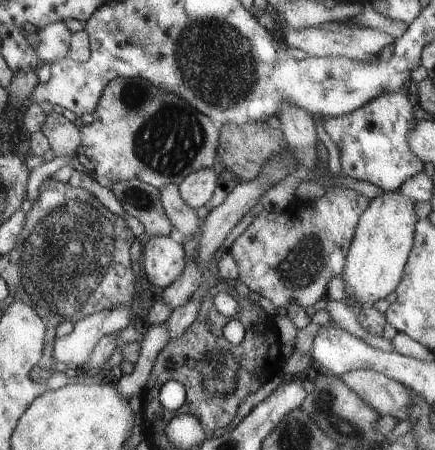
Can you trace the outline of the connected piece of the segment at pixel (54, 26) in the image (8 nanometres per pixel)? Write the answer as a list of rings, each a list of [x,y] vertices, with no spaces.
[[[65,21],[53,22],[37,29],[41,37],[37,55],[40,55],[43,62],[52,64],[68,57],[73,31],[66,24]]]

